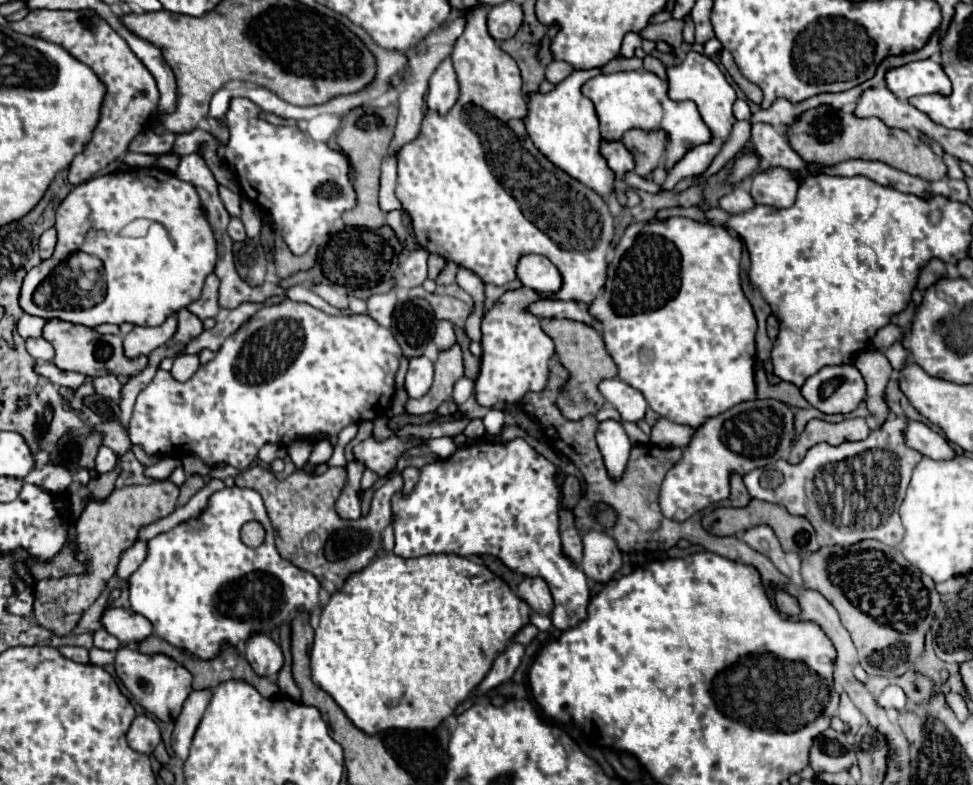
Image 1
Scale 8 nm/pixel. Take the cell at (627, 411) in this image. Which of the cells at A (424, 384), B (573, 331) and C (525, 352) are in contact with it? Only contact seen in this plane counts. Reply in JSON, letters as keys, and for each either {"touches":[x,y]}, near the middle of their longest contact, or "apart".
{"A":"apart","B":{"touches":[598,388]},"C":"apart"}

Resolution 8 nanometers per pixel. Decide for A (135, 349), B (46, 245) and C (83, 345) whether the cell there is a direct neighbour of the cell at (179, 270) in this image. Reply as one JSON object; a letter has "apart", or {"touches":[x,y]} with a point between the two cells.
{"A":{"touches":[155,325]},"B":{"touches":[55,245]},"C":{"touches":[71,322]}}

